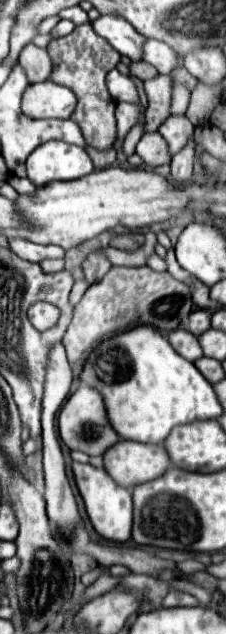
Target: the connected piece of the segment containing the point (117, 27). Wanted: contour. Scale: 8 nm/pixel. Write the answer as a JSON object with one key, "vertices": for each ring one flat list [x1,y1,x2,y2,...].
{"vertices":[[100,16,92,22,92,28,98,36,106,38,122,56,128,56,132,62,142,60,142,42,146,38,138,34,124,18,120,16]]}

